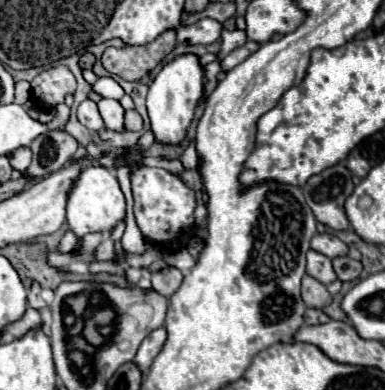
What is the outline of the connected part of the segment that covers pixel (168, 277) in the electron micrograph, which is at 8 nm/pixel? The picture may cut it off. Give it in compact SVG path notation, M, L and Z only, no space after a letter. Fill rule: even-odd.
M164 267L150 275L152 275L152 287L164 297L170 297L182 283L182 273L176 267Z

